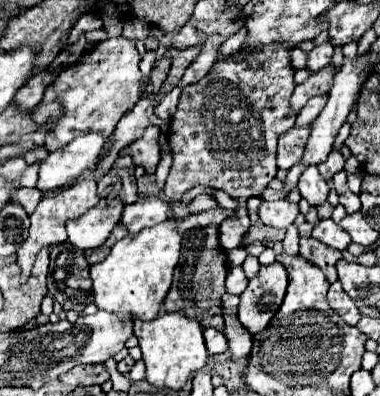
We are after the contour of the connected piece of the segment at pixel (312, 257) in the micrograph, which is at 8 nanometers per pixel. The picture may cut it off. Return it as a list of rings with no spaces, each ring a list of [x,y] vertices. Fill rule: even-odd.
[[[303,237],[303,239],[301,239],[301,251],[299,251],[299,253],[301,253],[307,261],[319,265],[319,267],[325,271],[329,283],[333,283],[333,281],[337,279],[335,263],[341,259],[341,253],[339,253],[337,249],[325,245],[325,243],[321,243],[321,241],[313,239],[313,237]]]

